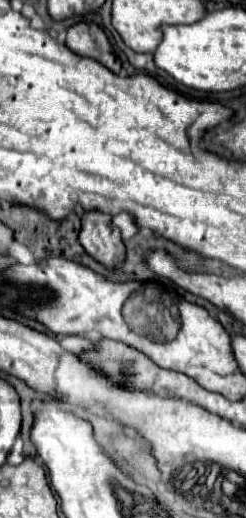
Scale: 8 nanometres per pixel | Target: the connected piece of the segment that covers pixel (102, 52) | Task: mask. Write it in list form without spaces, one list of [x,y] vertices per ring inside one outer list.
[[[79,22],[67,30],[67,48],[73,50],[79,56],[89,56],[93,60],[99,60],[105,68],[119,74],[121,62],[111,52],[111,44],[105,36],[105,32],[89,22]]]

